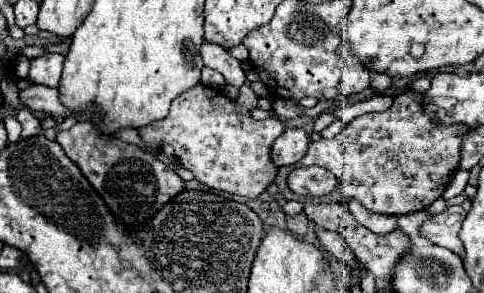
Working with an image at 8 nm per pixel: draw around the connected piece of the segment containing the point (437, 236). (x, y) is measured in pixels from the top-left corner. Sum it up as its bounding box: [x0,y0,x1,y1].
[420,205,466,257]

